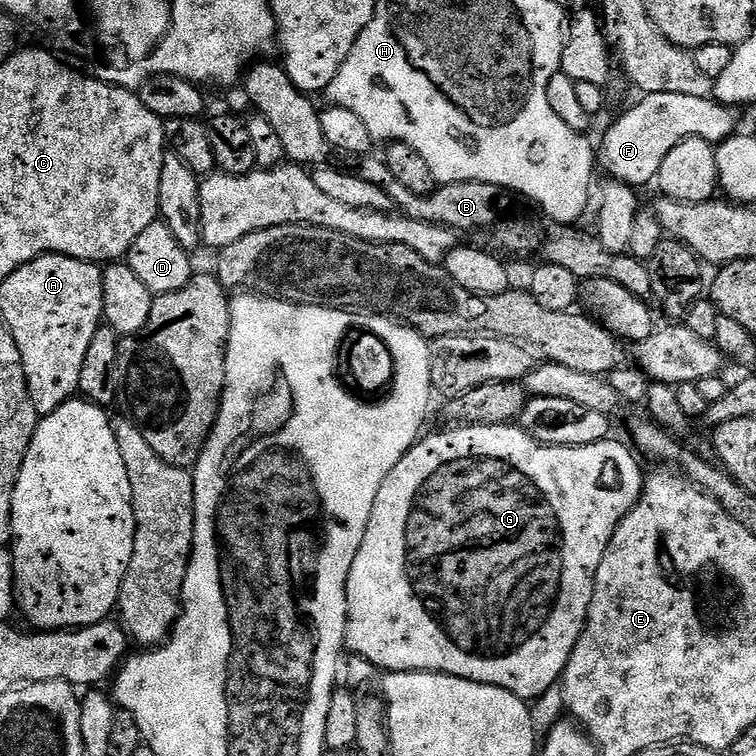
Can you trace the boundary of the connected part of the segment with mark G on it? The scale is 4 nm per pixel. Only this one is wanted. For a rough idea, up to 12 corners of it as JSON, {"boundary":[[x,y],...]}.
{"boundary":[[436,432],[390,470],[344,647],[533,702],[646,472]]}

